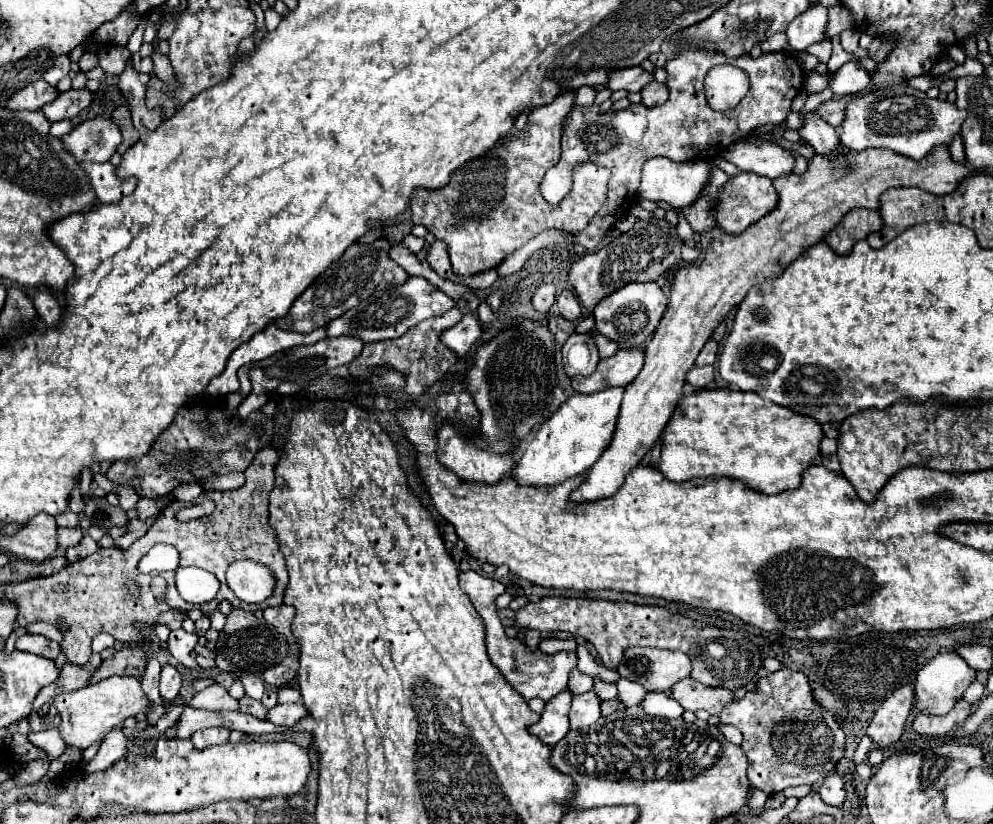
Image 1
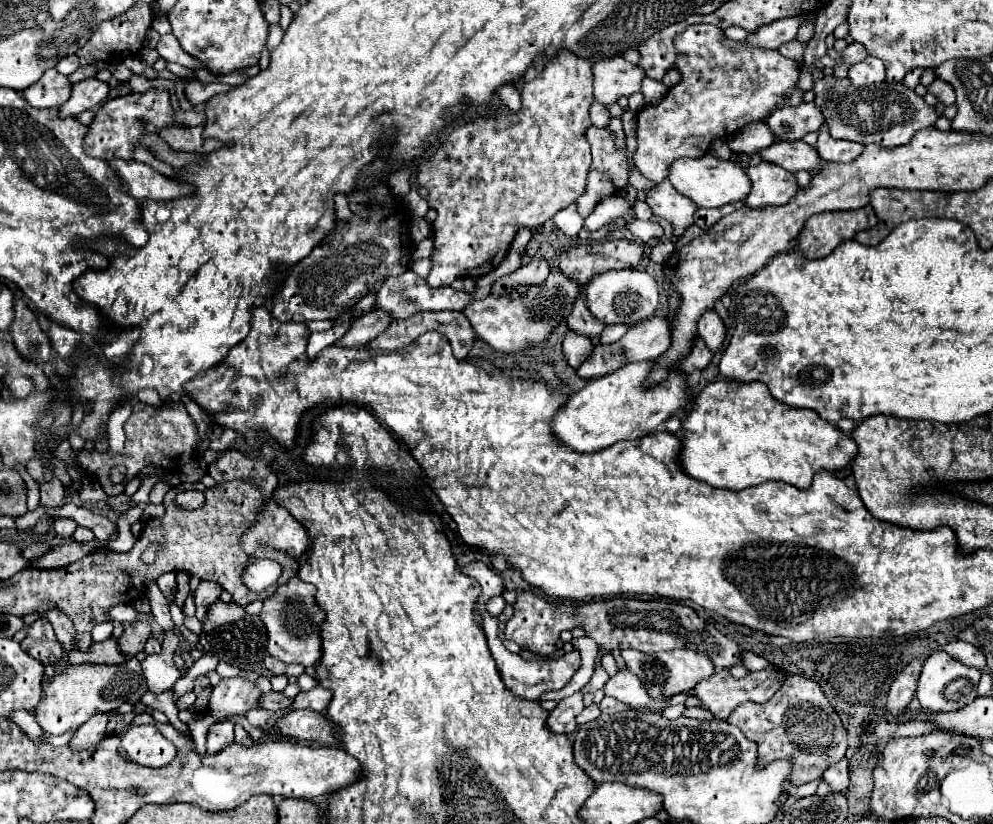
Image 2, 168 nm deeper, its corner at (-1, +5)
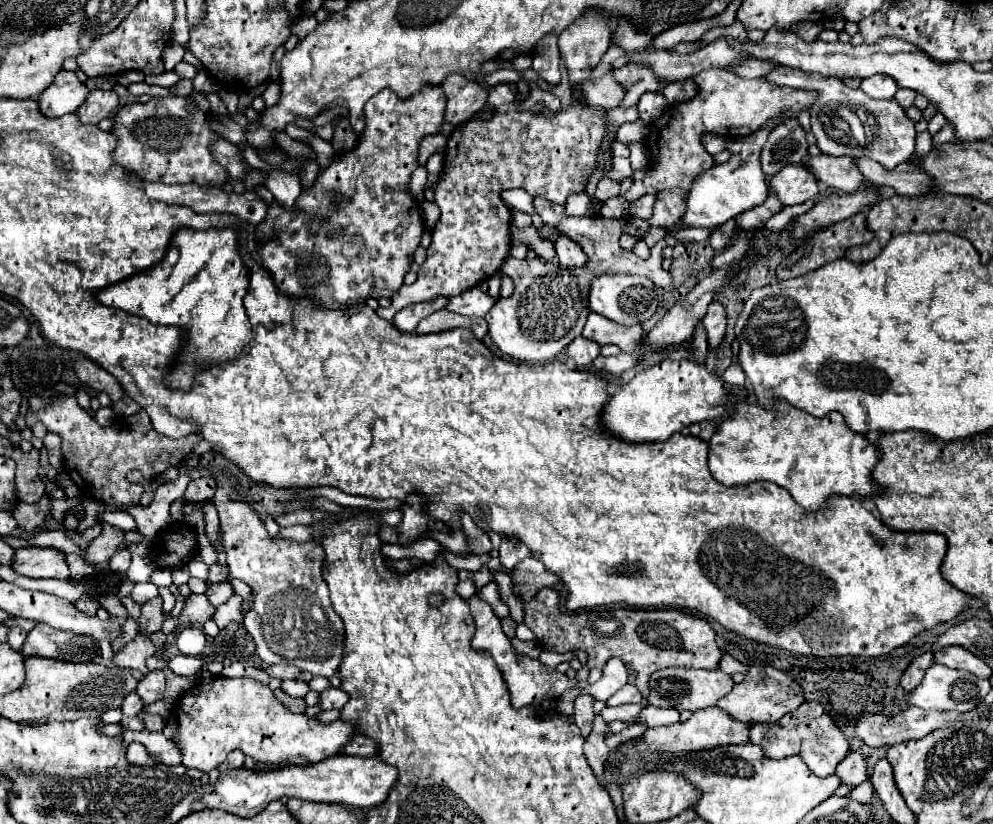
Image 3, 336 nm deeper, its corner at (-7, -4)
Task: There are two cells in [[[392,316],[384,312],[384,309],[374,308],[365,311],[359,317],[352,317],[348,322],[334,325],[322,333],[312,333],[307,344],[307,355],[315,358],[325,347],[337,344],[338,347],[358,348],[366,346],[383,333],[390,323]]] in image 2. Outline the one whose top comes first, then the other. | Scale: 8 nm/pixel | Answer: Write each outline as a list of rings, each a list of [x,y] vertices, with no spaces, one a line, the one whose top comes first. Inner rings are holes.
[[[374,308],[365,311],[364,314],[356,318],[355,322],[352,322],[346,335],[340,338],[336,344],[338,347],[347,348],[366,346],[390,327],[392,321],[392,316],[384,312],[384,309]]]
[[[356,316],[350,318],[348,322],[342,323],[341,325],[334,325],[332,329],[328,329],[322,333],[312,333],[309,336],[307,344],[307,355],[310,359],[315,358],[325,347],[336,344],[340,338],[343,338],[347,331],[350,329],[352,322],[356,321]]]

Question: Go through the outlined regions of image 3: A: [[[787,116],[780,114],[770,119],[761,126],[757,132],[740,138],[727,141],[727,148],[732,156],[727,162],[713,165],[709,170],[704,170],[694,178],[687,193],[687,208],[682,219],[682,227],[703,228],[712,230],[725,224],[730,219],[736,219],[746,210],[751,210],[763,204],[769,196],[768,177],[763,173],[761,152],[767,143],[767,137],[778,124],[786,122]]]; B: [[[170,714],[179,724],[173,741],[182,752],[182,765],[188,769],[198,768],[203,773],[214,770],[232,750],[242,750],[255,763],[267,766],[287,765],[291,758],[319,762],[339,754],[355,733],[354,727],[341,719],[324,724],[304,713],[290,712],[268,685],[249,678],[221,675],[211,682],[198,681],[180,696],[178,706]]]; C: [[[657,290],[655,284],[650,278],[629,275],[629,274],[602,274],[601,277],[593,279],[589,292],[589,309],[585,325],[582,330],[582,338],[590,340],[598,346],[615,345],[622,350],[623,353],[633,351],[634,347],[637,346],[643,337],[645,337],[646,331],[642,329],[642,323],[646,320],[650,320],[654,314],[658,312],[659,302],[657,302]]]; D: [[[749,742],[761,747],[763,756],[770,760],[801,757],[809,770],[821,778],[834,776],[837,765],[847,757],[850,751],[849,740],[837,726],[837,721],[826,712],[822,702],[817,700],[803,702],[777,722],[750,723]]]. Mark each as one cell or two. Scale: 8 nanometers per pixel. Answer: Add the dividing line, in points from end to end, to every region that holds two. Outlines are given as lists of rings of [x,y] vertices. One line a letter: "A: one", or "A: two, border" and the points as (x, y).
A: one
B: one
C: two, border (590, 311), (595, 311), (621, 325), (641, 324)
D: one

